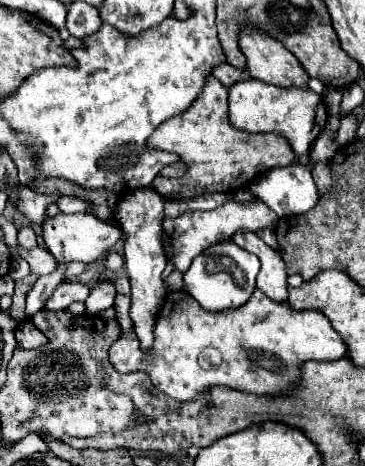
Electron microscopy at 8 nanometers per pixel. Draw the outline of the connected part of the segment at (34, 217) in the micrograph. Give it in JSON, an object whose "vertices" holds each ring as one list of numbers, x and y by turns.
{"vertices":[[20,185,18,188,20,199,17,201,18,211,28,217,31,222,43,225,46,220,46,211,48,205,56,202,61,195,58,193,43,195,32,191,29,187,23,187]]}

